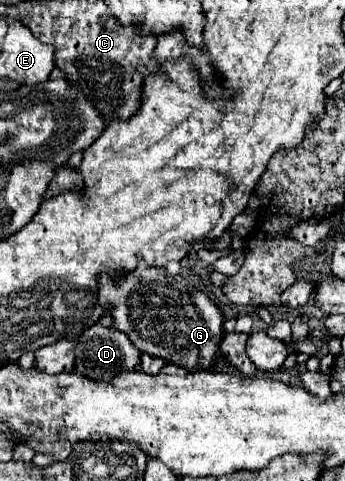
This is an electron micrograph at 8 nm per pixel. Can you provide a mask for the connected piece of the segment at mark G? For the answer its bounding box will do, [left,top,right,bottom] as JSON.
[98,263,224,373]

